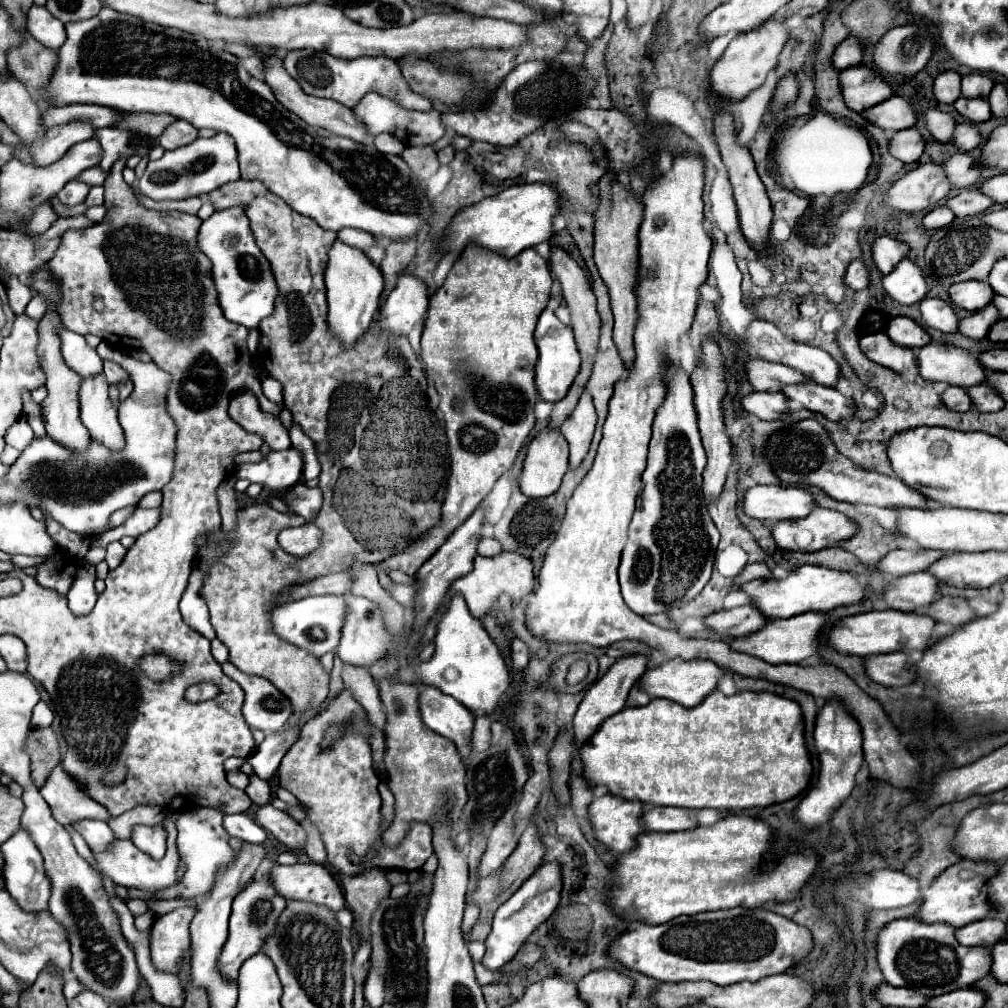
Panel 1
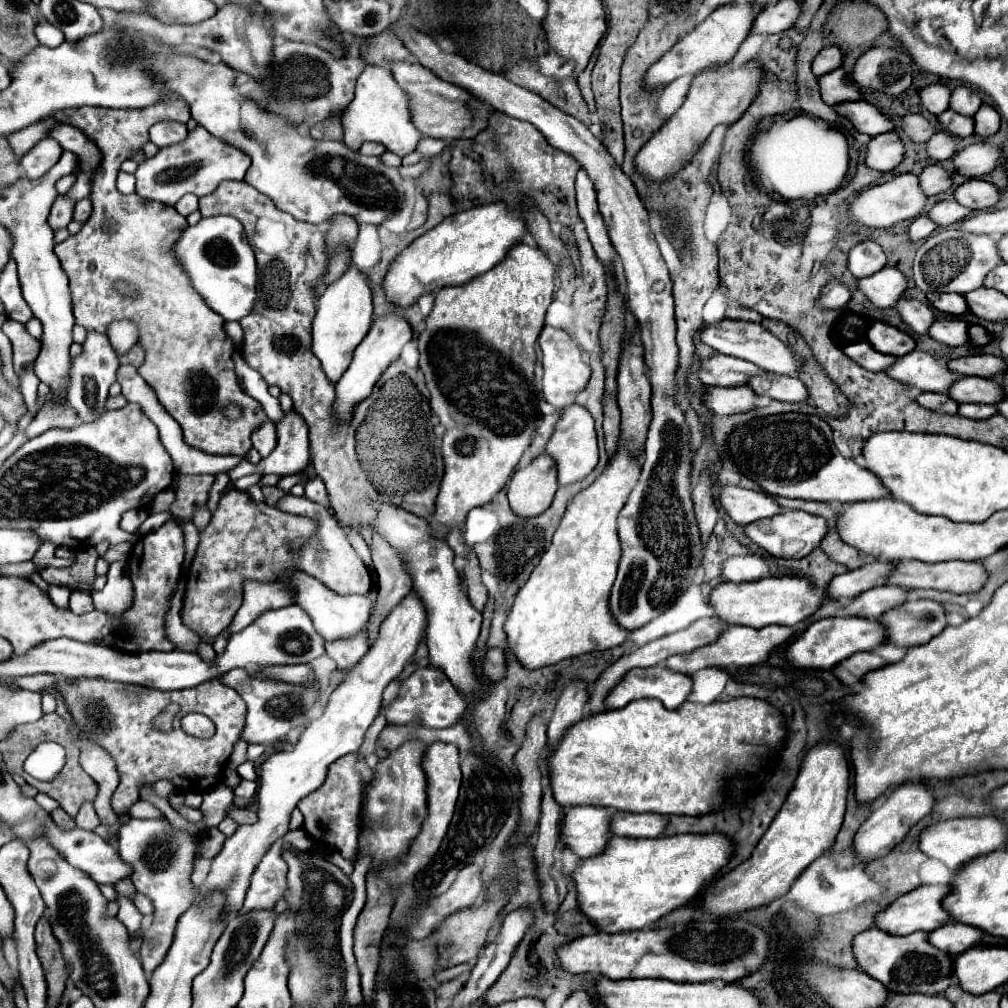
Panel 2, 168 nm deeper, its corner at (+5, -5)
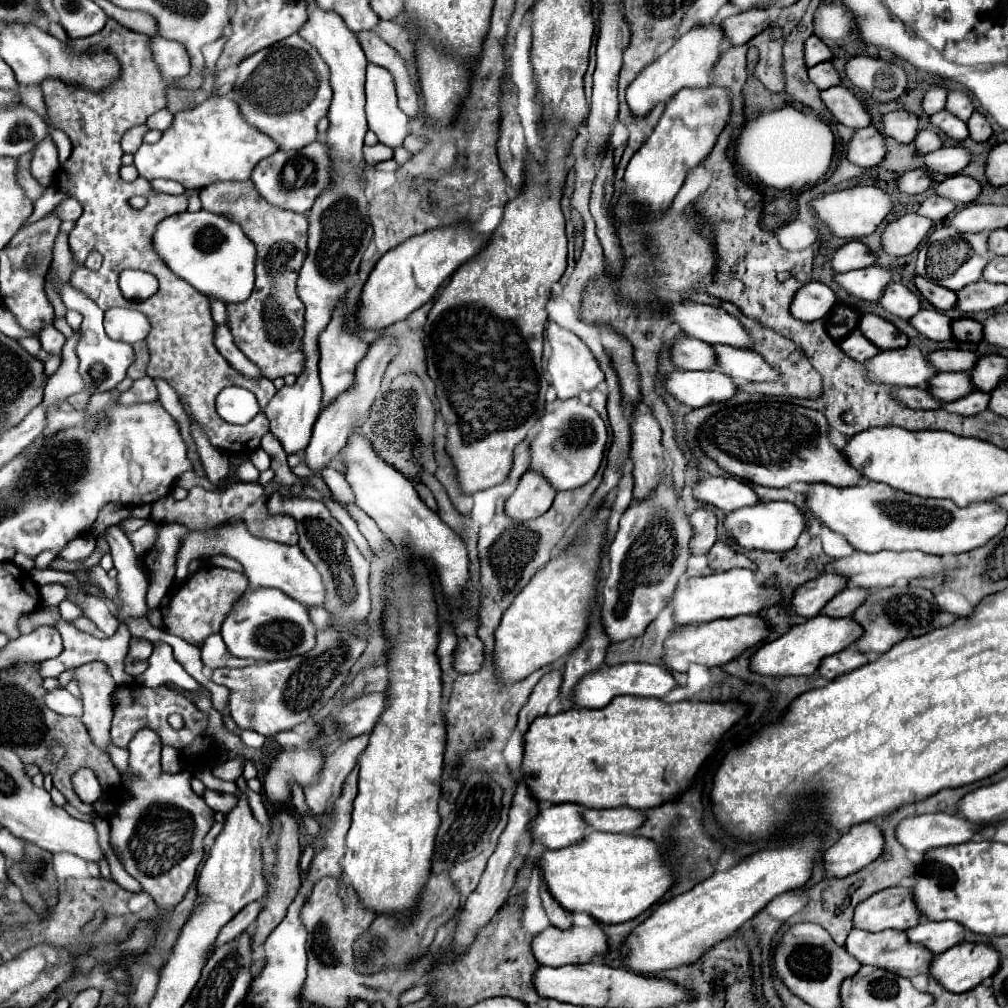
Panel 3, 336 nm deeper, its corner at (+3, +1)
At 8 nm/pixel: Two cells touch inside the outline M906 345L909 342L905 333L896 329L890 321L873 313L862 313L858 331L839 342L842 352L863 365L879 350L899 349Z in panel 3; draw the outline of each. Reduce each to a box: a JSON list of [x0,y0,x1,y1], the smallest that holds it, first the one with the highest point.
[[858,313,909,350],[839,331,879,365]]

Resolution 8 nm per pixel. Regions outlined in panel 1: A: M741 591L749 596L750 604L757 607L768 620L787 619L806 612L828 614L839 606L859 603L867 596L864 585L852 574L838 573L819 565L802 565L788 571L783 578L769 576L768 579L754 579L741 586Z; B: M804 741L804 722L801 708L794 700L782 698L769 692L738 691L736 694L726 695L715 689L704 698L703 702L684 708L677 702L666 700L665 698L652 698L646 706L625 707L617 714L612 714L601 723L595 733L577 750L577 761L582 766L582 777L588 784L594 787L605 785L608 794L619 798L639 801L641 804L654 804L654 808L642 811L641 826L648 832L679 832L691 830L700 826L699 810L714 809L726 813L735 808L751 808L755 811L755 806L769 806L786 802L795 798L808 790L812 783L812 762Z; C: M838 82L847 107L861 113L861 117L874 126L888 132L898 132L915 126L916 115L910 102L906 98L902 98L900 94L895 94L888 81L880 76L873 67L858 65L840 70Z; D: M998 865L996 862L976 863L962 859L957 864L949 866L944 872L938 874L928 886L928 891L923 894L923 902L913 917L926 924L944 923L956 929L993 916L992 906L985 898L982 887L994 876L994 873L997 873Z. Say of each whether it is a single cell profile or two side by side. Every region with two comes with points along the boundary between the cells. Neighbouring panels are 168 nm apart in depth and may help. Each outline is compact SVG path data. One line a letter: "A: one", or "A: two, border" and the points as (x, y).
A: one
B: two, border (655, 806), (675, 805), (698, 810)
C: two, border (895, 94), (877, 103), (859, 112)
D: one

